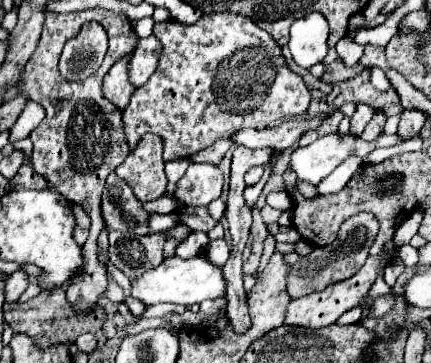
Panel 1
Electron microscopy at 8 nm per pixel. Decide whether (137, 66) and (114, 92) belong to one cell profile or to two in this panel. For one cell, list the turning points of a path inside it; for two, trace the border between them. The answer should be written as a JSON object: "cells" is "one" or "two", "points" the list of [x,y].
{"cells":"two","points":[[129,56],[127,68],[128,79],[135,88]]}

